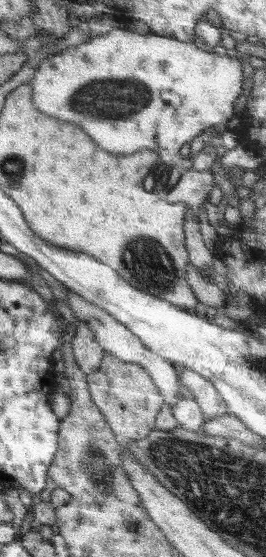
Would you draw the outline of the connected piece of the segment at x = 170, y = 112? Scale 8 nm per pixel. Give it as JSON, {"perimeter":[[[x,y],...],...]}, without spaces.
{"perimeter":[[[125,24],[125,26],[113,29],[103,36],[91,38],[80,46],[69,48],[62,54],[56,54],[52,58],[45,59],[35,71],[33,79],[29,80],[28,86],[32,89],[33,106],[39,112],[59,120],[65,120],[65,122],[73,122],[73,124],[85,128],[85,132],[89,132],[89,136],[93,136],[97,140],[97,144],[101,144],[101,148],[105,148],[107,152],[115,155],[133,155],[140,151],[151,150],[157,153],[162,161],[169,161],[180,152],[183,144],[192,142],[193,136],[201,135],[203,130],[209,129],[209,126],[215,127],[221,123],[229,122],[229,106],[233,106],[237,96],[241,94],[243,72],[241,72],[241,64],[235,58],[231,60],[229,54],[220,56],[219,54],[211,54],[211,52],[203,52],[192,41],[179,41],[175,37],[160,36],[156,33],[142,36],[130,31]]]}

